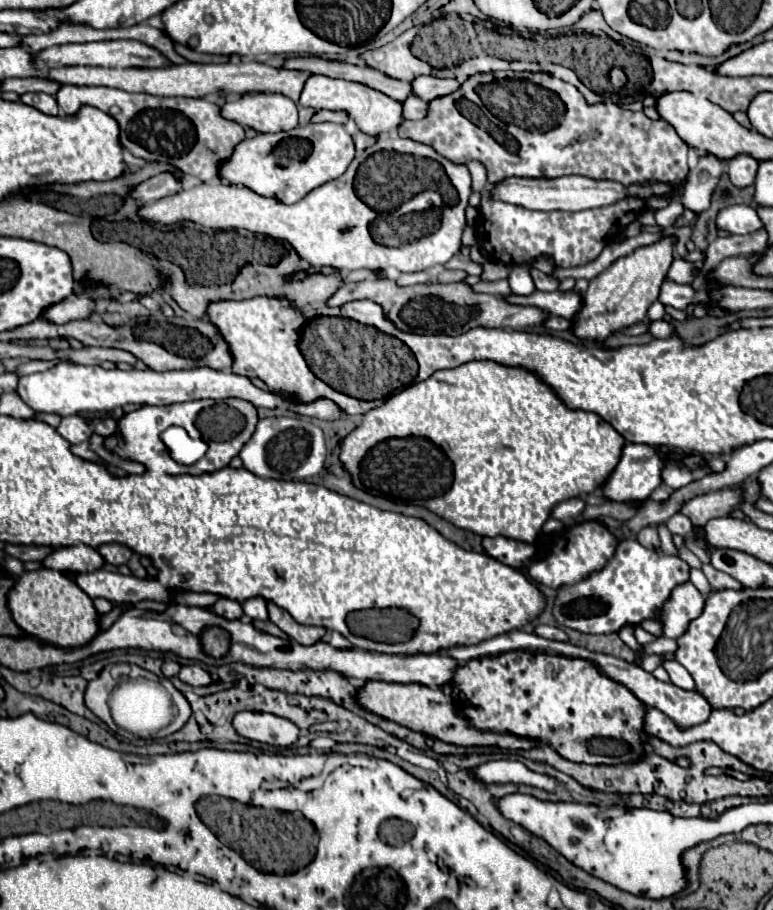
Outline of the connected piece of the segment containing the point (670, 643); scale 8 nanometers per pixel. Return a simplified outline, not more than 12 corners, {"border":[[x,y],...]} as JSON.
{"border":[[660,637],[642,646],[644,655],[674,653],[675,639]]}

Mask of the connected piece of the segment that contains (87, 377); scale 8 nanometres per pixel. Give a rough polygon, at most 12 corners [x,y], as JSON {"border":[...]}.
{"border":[[56,364],[22,376],[36,412],[72,416],[126,404],[242,398],[320,420],[330,398],[300,402],[246,376]]}

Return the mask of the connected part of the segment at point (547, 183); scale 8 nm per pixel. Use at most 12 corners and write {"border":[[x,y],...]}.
{"border":[[584,176],[506,178],[492,198],[530,210],[590,210],[668,186]]}

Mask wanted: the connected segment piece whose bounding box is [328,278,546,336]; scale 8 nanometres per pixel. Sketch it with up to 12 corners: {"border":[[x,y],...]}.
{"border":[[468,284],[340,286],[328,306],[372,300],[404,332],[540,326],[546,314]]}

